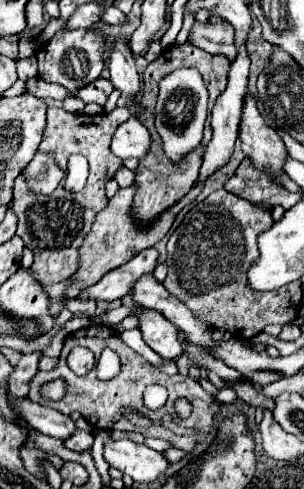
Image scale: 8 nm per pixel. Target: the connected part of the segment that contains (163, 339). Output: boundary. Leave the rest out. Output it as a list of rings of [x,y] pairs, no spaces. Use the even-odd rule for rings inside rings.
[[[134,307],[134,315],[138,317],[138,329],[142,331],[148,347],[164,359],[178,359],[182,355],[178,329],[168,319],[162,319],[158,311],[150,311],[146,307]]]

